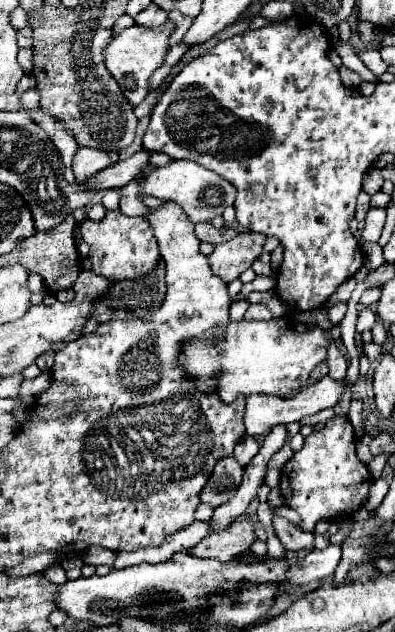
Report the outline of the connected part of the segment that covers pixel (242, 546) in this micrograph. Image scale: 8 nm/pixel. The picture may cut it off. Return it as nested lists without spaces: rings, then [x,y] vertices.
[[[236,520],[220,534],[216,532],[202,538],[202,542],[196,544],[190,552],[198,558],[202,556],[202,558],[216,558],[216,560],[228,562],[230,558],[236,558],[238,554],[244,554],[246,550],[250,550],[254,540],[256,540],[254,524],[250,520]]]

